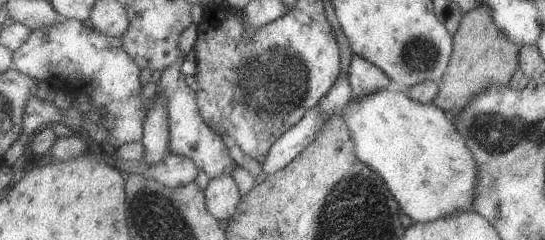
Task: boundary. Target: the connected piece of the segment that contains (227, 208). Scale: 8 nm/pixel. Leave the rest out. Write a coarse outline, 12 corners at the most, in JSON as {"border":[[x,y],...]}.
{"border":[[228,175],[210,179],[208,212],[228,220],[242,195]]}

